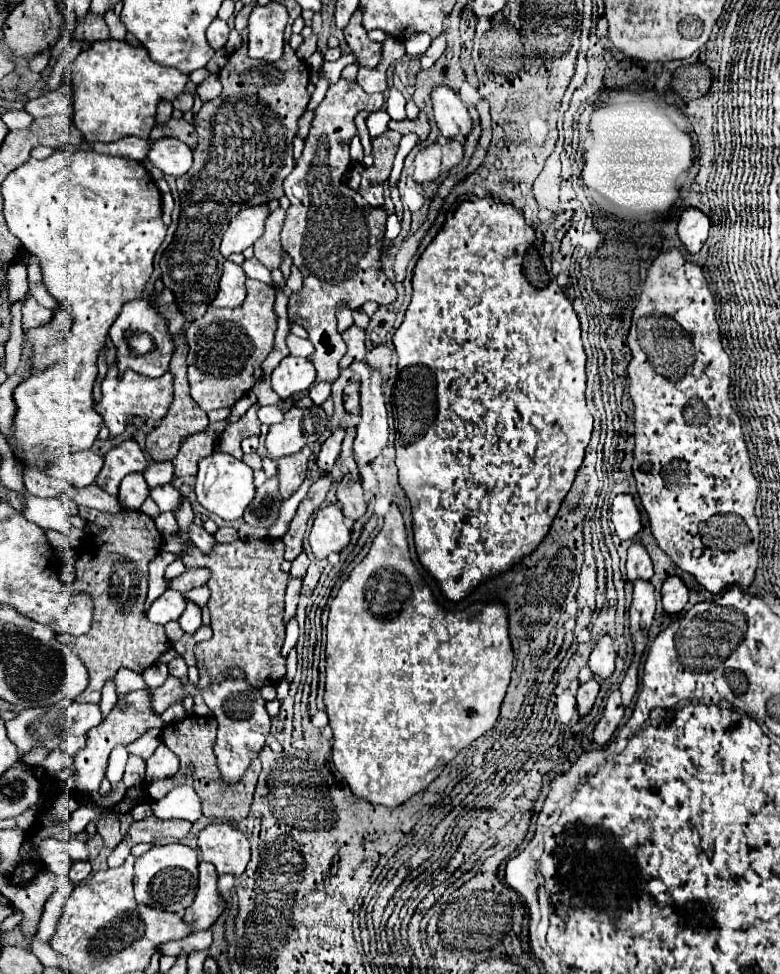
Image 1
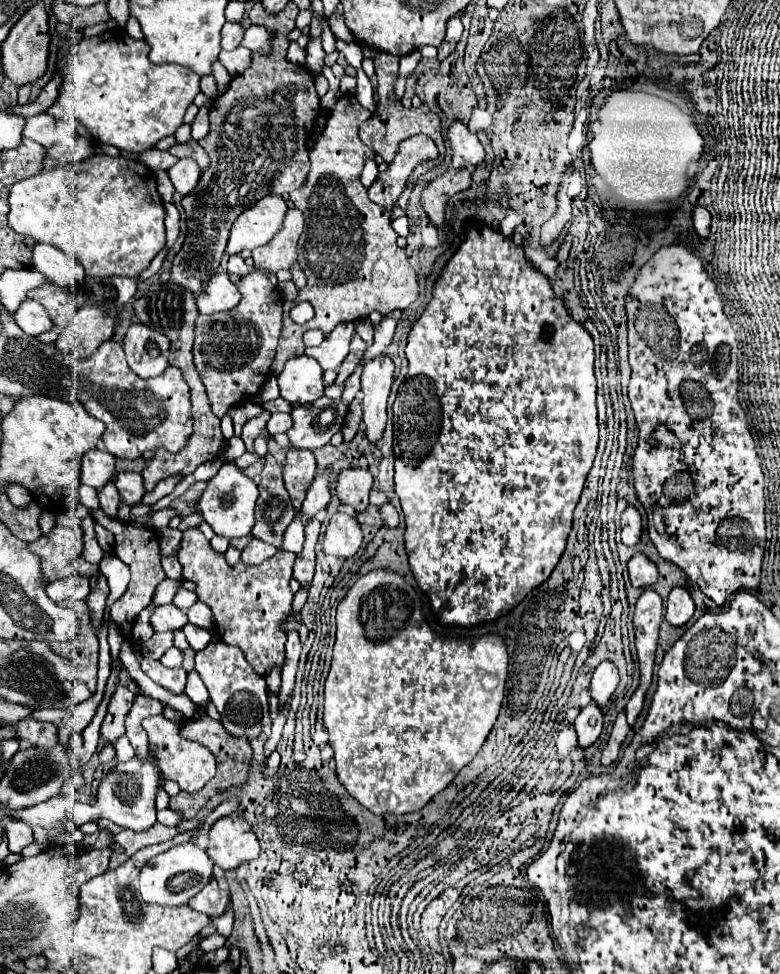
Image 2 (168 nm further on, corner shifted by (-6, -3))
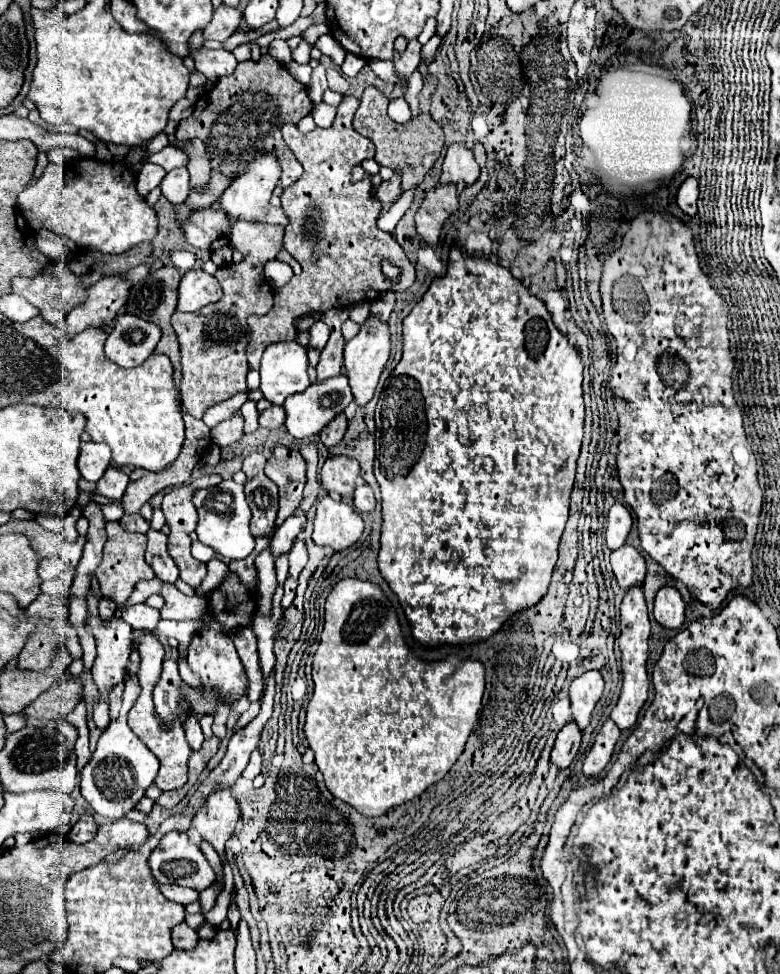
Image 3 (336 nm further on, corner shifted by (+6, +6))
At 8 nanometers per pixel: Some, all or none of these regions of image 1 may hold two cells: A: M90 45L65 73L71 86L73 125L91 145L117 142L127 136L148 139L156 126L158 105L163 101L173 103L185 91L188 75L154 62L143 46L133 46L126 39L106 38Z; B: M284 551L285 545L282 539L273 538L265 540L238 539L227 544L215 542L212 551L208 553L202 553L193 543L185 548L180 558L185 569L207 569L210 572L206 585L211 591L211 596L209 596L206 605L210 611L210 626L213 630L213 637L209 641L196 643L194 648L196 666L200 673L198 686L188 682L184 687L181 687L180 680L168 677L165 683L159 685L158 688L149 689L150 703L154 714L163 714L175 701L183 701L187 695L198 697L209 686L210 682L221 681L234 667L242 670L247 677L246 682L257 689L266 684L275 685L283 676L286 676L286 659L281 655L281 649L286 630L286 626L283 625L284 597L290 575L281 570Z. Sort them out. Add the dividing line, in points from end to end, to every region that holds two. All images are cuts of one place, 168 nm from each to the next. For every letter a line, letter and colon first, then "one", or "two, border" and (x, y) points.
A: one
B: one

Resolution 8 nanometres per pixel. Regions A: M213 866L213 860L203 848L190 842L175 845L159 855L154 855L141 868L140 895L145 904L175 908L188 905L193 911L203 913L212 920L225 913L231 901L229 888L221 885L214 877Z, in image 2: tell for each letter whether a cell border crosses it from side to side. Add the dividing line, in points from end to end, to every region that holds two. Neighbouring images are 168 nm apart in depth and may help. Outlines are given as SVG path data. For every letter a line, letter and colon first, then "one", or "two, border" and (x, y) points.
A: two, border (213, 875), (200, 891), (188, 901), (188, 904)

